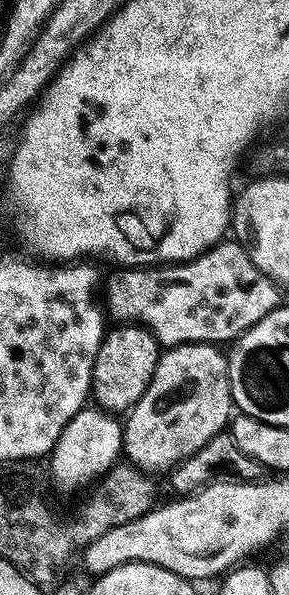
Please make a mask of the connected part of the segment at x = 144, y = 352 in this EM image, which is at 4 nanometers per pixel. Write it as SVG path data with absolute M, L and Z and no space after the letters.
M117 325L106 334L93 366L91 399L98 408L110 413L128 412L143 397L155 373L159 344L145 327Z

